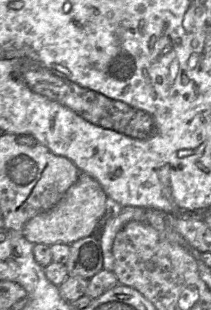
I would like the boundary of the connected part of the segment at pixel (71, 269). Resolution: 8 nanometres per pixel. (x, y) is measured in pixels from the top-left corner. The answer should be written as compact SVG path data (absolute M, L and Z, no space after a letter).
M98 233L71 243L65 266L70 276L80 276L85 279L90 279L101 271L103 253Z

